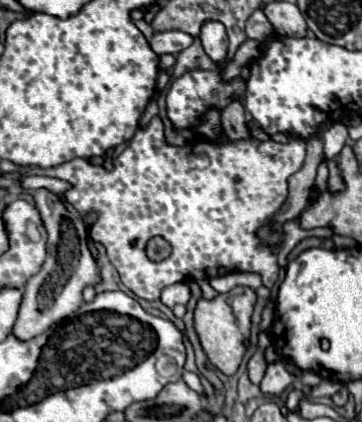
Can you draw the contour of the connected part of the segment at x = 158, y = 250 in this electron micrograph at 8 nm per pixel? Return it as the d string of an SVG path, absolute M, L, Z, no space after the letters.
M150 239L148 241L148 247L146 247L146 255L152 259L152 261L158 261L158 259L164 259L170 255L168 251L168 243L164 239Z

